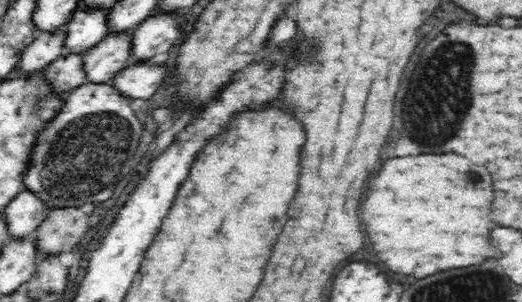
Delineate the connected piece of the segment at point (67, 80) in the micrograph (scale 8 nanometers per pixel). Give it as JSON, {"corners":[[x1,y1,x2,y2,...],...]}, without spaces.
{"corners":[[67,53,45,67,43,75,52,84,53,92,67,94,87,82,84,56,82,53]]}

